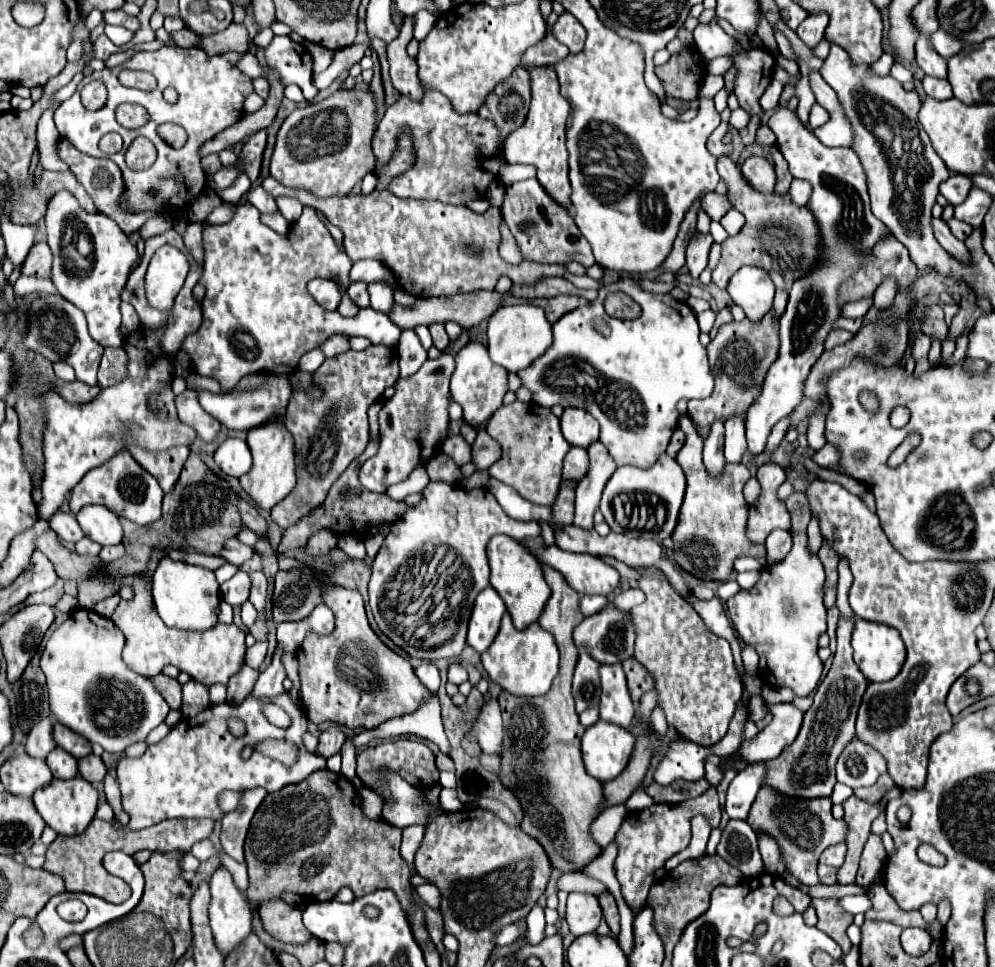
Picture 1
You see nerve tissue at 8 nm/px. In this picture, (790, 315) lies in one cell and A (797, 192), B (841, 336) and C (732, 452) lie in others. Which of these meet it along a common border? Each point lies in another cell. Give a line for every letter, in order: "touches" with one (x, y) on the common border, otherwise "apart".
A: touches (809, 184)
B: touches (826, 338)
C: touches (745, 436)

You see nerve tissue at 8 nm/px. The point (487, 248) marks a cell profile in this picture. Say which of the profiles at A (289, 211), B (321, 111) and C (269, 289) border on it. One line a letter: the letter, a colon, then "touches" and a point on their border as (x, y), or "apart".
A: touches (292, 197)
B: touches (306, 189)
C: touches (333, 224)

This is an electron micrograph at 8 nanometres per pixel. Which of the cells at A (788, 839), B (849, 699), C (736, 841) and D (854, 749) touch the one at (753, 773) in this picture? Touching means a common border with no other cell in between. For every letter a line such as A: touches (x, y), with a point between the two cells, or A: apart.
A: touches (753, 802)
B: touches (764, 774)
C: touches (738, 819)
D: apart

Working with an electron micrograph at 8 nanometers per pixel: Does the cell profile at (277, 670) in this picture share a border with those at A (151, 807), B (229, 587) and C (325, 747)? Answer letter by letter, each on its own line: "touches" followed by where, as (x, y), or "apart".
A: touches (257, 696)
B: apart
C: apart

